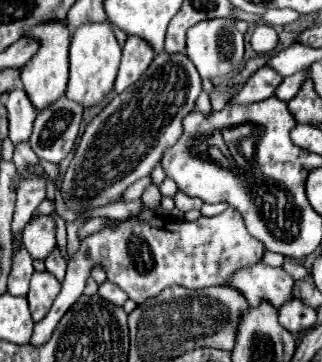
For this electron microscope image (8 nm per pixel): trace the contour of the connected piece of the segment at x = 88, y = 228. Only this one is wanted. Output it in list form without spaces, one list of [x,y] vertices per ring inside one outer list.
[[[92,218],[92,220],[88,220],[80,230],[78,230],[78,238],[80,240],[84,240],[86,236],[90,236],[92,232],[96,232],[96,230],[100,230],[102,226],[117,226],[121,220],[110,219],[110,218]]]

